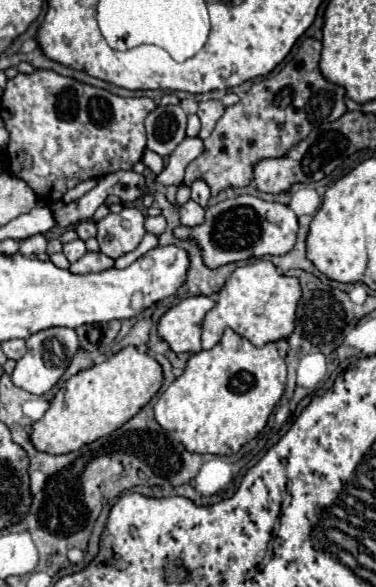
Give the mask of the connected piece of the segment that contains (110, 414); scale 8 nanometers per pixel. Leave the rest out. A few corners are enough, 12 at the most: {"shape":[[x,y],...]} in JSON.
{"shape":[[129,345],[79,371],[33,425],[51,455],[113,433],[161,389]]}

